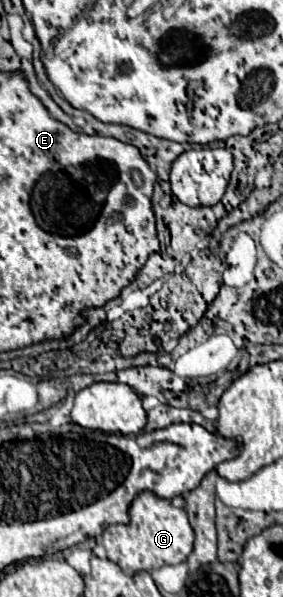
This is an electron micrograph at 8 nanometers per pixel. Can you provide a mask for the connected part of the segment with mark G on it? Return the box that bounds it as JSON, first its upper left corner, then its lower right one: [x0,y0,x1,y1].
[102,491,194,575]

